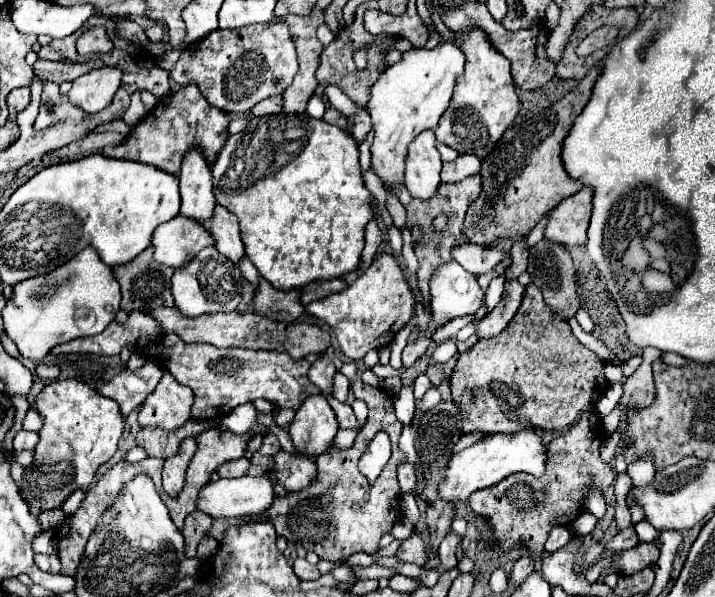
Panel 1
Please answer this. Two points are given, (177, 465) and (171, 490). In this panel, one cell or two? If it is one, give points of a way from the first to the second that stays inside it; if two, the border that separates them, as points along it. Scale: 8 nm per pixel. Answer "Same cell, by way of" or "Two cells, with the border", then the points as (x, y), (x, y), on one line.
Same cell, by way of (174, 478)

